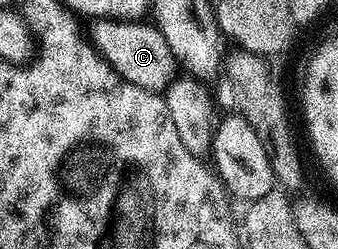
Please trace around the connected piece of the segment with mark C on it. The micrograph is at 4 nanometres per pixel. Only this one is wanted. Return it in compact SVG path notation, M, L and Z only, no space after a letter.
M95 19L90 22L89 41L126 81L151 93L162 94L177 76L177 60L169 43L154 24L142 25L139 19Z

